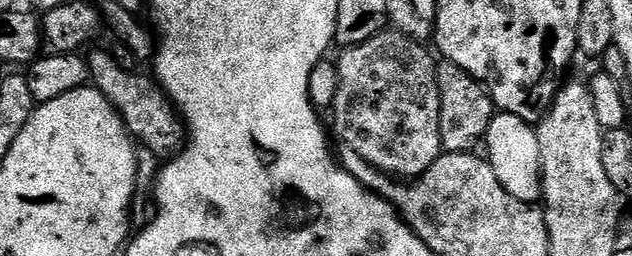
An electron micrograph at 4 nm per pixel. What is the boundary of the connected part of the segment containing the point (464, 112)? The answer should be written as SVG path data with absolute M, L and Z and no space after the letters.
M437 62L437 83L442 151L447 154L467 154L476 151L477 145L482 145L495 113L492 96L480 82L454 62Z

